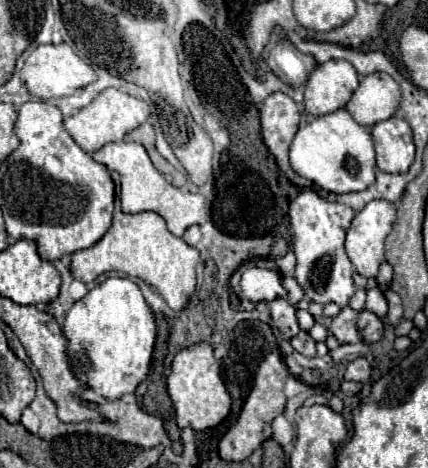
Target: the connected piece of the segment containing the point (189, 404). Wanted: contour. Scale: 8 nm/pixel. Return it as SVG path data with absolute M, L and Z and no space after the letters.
M198 342L198 344L192 344L188 348L182 348L176 356L174 356L174 362L172 362L172 372L168 374L168 394L174 402L174 410L176 410L176 424L180 428L194 428L194 430L206 430L206 428L212 428L216 424L220 424L228 412L230 412L230 394L224 386L224 380L220 376L220 362L214 358L214 350L208 342Z

